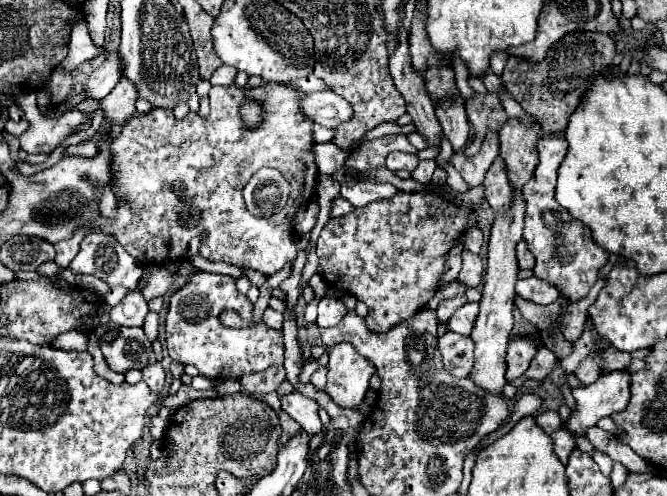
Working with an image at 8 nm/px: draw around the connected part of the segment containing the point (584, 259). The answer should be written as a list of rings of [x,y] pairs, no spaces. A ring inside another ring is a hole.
[[[543,138],[541,146],[537,148],[539,164],[533,178],[523,186],[523,196],[527,202],[523,238],[537,258],[533,268],[535,276],[555,284],[571,302],[575,302],[587,296],[599,278],[599,270],[609,262],[609,254],[607,250],[599,248],[595,240],[591,240],[591,230],[585,224],[579,224],[579,220],[575,220],[553,196],[553,180],[557,178],[557,168],[563,162],[565,152],[567,142],[557,138]]]

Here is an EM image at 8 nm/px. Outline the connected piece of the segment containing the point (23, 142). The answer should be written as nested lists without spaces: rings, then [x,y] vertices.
[[[35,92],[23,94],[21,98],[15,98],[15,102],[23,108],[25,118],[29,120],[29,128],[19,136],[19,146],[27,154],[50,154],[58,147],[65,136],[71,134],[71,130],[79,124],[83,124],[87,118],[77,112],[65,112],[61,118],[47,118],[35,108]]]

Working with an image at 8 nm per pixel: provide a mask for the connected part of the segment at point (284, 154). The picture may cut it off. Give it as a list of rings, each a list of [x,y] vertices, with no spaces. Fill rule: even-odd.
[[[265,82],[263,86],[257,86],[257,88],[213,86],[211,92],[209,92],[209,98],[211,98],[211,114],[209,114],[207,120],[201,120],[197,114],[191,114],[191,112],[189,112],[183,120],[173,120],[173,110],[169,110],[169,108],[167,108],[167,110],[165,110],[165,108],[153,108],[151,112],[147,112],[147,114],[143,114],[143,116],[133,116],[131,120],[127,120],[127,122],[123,124],[123,128],[121,128],[121,134],[111,142],[111,190],[113,190],[113,194],[115,194],[115,198],[117,198],[115,218],[109,220],[109,218],[99,216],[99,220],[95,220],[95,224],[83,226],[83,228],[79,228],[79,232],[75,232],[75,236],[71,236],[71,238],[61,240],[59,244],[55,244],[55,250],[57,250],[55,262],[57,262],[59,266],[67,268],[69,262],[73,260],[73,256],[77,254],[81,240],[83,240],[89,232],[103,232],[103,234],[115,236],[115,238],[119,240],[119,244],[121,244],[135,260],[139,260],[139,264],[143,264],[143,266],[165,264],[165,262],[181,262],[181,260],[185,260],[185,258],[187,258],[187,252],[189,252],[189,248],[187,248],[189,240],[191,240],[193,236],[197,236],[197,234],[203,234],[203,232],[205,232],[207,236],[205,236],[205,240],[203,240],[203,244],[201,244],[201,248],[199,248],[199,256],[203,256],[205,260],[211,260],[211,262],[213,262],[213,260],[221,260],[221,262],[235,264],[235,266],[239,266],[239,268],[253,268],[253,270],[263,272],[265,276],[271,276],[271,274],[279,272],[285,264],[295,262],[299,248],[297,248],[297,240],[295,240],[293,218],[295,218],[297,210],[299,210],[303,204],[307,204],[309,200],[315,198],[315,184],[317,184],[317,176],[319,176],[317,162],[315,162],[315,152],[313,152],[313,146],[315,146],[315,140],[313,140],[313,124],[315,124],[315,122],[313,122],[313,120],[307,120],[307,116],[303,116],[303,112],[299,112],[299,100],[303,100],[303,96],[305,96],[303,90],[297,90],[297,88],[293,88],[291,84],[283,84],[283,82],[279,82],[279,84]],[[245,98],[249,98],[249,100],[259,100],[259,102],[263,104],[265,122],[263,122],[263,126],[261,126],[259,130],[253,130],[253,132],[251,132],[251,130],[247,130],[247,128],[243,126],[243,122],[239,120],[239,112],[237,112],[237,110],[239,110],[239,106],[241,106],[241,102],[243,102]],[[265,166],[279,170],[279,172],[289,180],[289,184],[291,184],[291,198],[289,198],[287,206],[285,206],[279,214],[275,214],[275,216],[271,216],[271,218],[257,218],[257,216],[249,214],[247,208],[245,208],[243,188],[245,188],[247,180],[249,180],[259,168],[265,168]]]

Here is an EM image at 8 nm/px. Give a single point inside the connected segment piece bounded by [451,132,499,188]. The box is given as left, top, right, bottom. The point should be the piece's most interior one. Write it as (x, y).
(473, 168)

